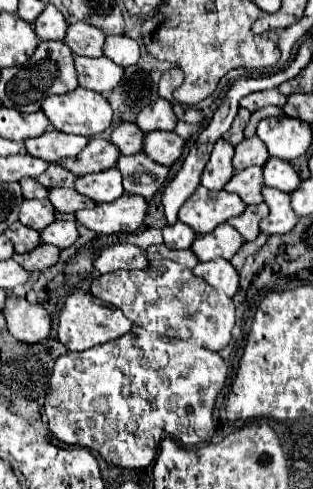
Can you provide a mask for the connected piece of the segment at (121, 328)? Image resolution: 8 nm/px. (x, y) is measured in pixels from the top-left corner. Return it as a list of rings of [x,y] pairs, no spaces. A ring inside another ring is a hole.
[[[75,291],[65,299],[63,309],[59,311],[59,327],[57,327],[57,339],[69,349],[69,351],[83,351],[93,345],[117,339],[125,335],[131,329],[131,321],[123,315],[121,309],[105,305],[101,299],[93,299],[87,291]]]

